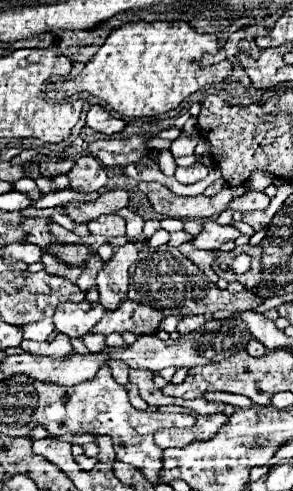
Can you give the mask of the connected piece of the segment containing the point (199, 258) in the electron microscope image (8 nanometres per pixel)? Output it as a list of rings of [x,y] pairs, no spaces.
[[[187,242],[187,244],[181,244],[181,246],[179,246],[179,252],[181,252],[185,258],[189,258],[193,264],[197,264],[211,282],[217,282],[217,274],[215,274],[215,270],[213,270],[213,262],[217,260],[217,252],[215,252],[215,250],[197,250],[197,248],[193,248],[193,246]]]

